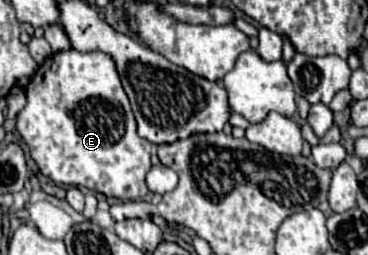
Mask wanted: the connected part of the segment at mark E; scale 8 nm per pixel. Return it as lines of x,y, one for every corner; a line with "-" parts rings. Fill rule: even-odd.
65,50
51,54
31,76
25,86
27,104
17,114
17,132
27,142
31,158
39,166
41,174
55,184
85,186
93,192
101,192
107,198
141,200
147,194
145,174
151,168
151,142
139,138
137,122
131,112
127,94
121,86
115,62
103,52
81,54
77,50

